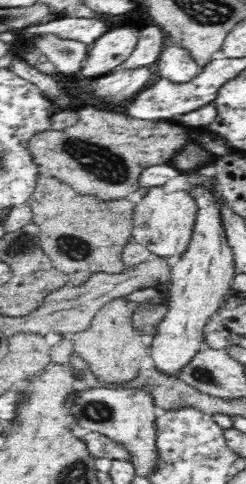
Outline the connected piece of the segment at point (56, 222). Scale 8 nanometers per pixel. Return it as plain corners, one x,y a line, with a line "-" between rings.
51,176
36,184
27,202
32,210
31,221
40,228
37,244
47,253
53,267
69,277
71,284
80,285
89,275
99,271
115,274
127,269
120,254
132,237
134,206
131,201
105,201
97,195
81,194
66,182

